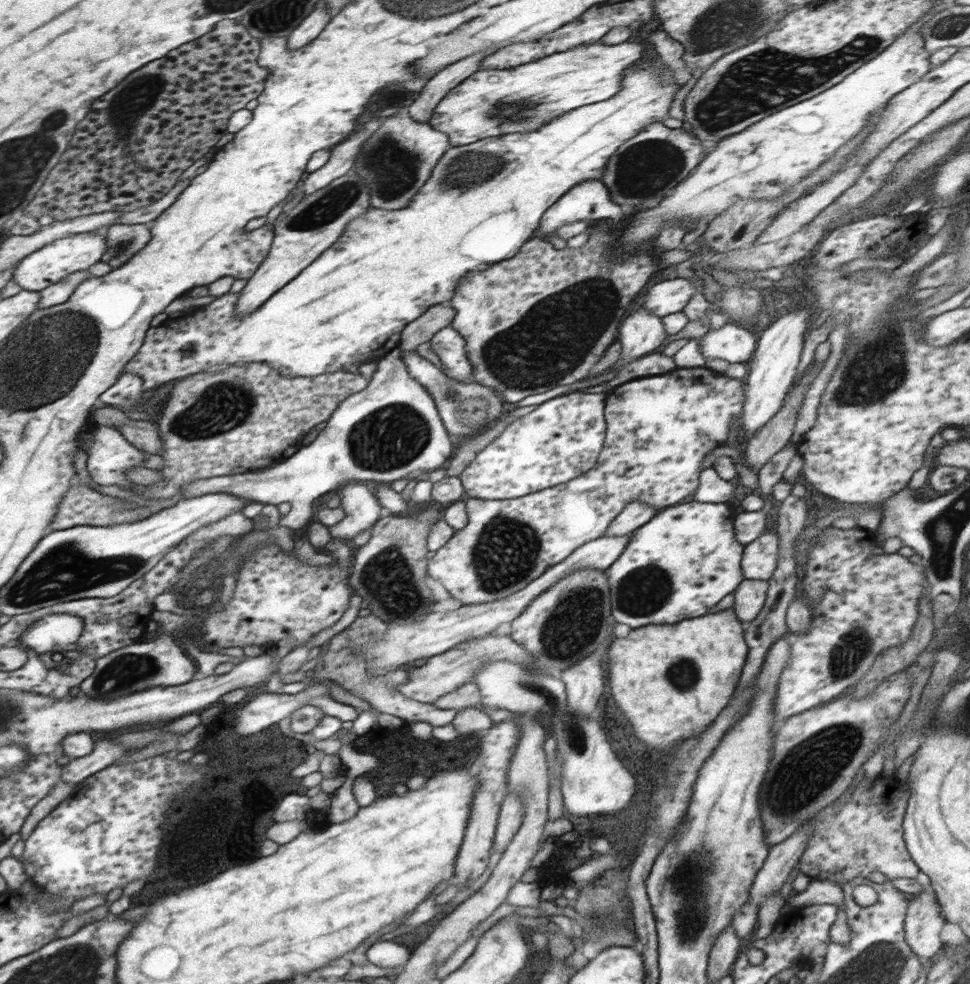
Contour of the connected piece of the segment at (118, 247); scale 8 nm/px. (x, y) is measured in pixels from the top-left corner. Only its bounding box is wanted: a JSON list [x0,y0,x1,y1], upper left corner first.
[100,223,152,270]

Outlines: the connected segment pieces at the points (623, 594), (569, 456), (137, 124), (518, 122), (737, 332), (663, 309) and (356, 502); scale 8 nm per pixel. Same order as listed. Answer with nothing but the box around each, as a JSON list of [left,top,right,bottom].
[[607,499,745,628],[459,392,607,500],[25,20,267,221],[429,42,646,147],[701,323,756,363],[642,278,696,316],[328,480,385,542]]

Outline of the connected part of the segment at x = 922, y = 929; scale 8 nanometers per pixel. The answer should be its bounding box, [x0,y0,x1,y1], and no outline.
[904,891,945,958]

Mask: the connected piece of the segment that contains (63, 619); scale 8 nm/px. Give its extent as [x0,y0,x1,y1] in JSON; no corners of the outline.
[22,614,84,654]

